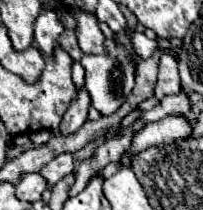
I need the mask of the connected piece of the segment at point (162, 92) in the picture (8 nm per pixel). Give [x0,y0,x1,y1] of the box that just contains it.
[140,55,180,111]

